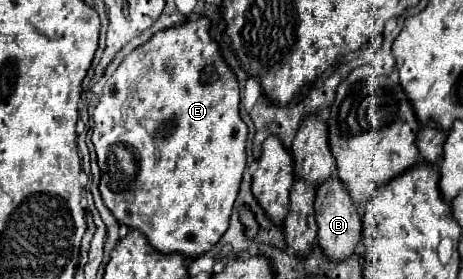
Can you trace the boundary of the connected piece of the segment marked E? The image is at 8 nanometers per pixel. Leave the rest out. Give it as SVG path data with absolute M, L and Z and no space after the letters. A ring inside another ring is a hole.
M198 17L198 19L190 19L184 25L178 25L174 29L166 29L162 33L156 33L148 43L144 43L142 47L134 49L124 61L122 65L114 71L114 75L108 79L108 83L104 85L104 93L100 97L100 103L94 109L94 129L92 129L92 143L96 149L96 157L98 157L98 167L100 167L100 195L104 199L104 205L112 211L112 215L116 217L118 223L126 225L128 229L138 229L148 243L162 255L168 253L182 253L188 259L194 259L206 251L210 251L220 237L226 233L228 229L228 221L232 215L232 207L240 189L240 181L242 181L242 173L246 167L246 135L248 135L248 127L244 125L244 121L240 119L240 111L238 111L238 103L240 103L240 95L238 95L238 81L234 77L234 73L230 71L230 67L224 63L216 41L210 37L208 33L210 29L210 21L206 17ZM122 147L126 151L132 153L132 161L134 161L134 173L124 173L120 159L116 157L116 149Z

